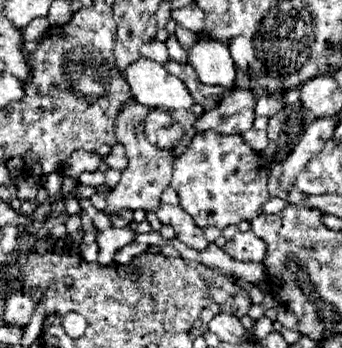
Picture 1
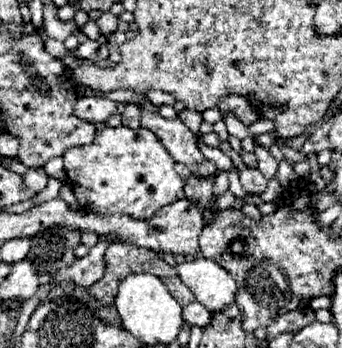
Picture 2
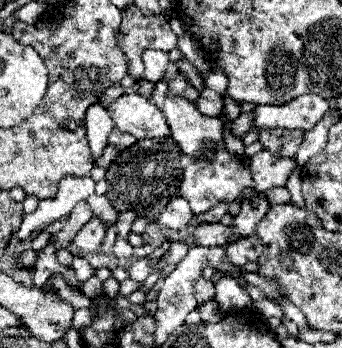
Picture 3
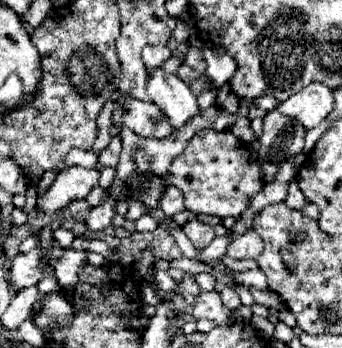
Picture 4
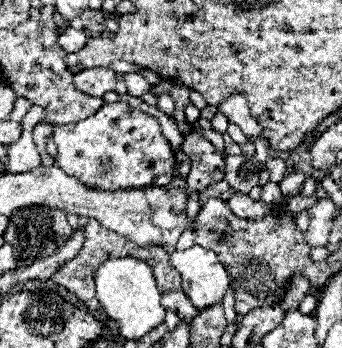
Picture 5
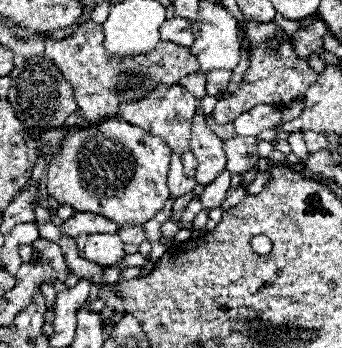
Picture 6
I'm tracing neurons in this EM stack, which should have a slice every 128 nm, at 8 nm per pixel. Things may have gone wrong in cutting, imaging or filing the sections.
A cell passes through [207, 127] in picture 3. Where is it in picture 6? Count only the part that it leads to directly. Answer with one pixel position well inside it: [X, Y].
[216, 46]

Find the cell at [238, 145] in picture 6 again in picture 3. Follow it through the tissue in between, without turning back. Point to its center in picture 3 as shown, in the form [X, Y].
[74, 189]

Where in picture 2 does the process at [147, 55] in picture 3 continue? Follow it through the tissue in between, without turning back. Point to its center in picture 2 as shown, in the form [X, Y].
[194, 314]

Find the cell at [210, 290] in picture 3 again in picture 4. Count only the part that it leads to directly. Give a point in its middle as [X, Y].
[210, 307]

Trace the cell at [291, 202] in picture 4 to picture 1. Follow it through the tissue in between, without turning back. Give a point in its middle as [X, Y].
[327, 204]

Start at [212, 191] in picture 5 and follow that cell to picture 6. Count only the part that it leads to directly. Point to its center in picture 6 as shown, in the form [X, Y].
[224, 132]

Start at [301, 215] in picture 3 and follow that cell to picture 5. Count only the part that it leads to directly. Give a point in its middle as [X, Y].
[31, 62]

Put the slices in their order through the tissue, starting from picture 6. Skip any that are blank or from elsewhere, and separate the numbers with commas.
6, 5, 2, 1, 4, 3

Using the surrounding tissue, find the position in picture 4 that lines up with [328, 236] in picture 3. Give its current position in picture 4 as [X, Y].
[328, 236]

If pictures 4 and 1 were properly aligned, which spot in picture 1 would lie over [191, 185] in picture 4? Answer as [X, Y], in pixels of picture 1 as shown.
[194, 192]

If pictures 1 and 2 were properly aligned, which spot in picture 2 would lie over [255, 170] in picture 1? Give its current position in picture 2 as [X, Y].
[90, 191]

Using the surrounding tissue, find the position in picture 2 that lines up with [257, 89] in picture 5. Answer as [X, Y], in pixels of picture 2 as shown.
[258, 101]

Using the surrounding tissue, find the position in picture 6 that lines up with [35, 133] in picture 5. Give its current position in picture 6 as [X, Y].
[41, 199]

